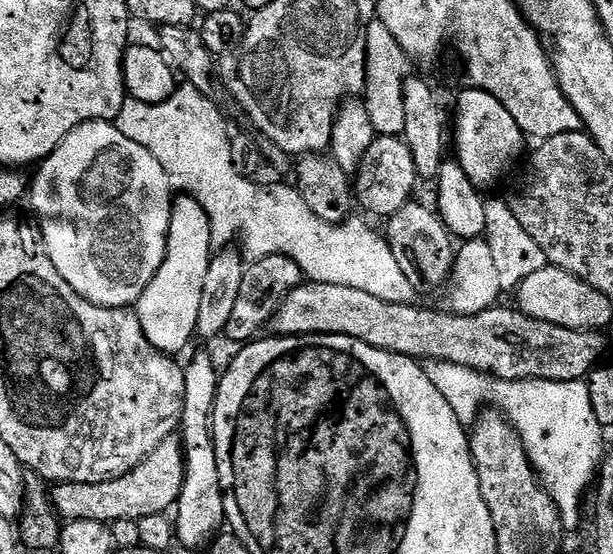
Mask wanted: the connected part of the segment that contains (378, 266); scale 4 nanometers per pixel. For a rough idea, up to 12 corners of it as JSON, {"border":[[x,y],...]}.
{"border":[[185,83],[115,124],[211,219],[214,250],[309,281],[415,294],[367,222],[319,219],[237,170],[225,117]]}

